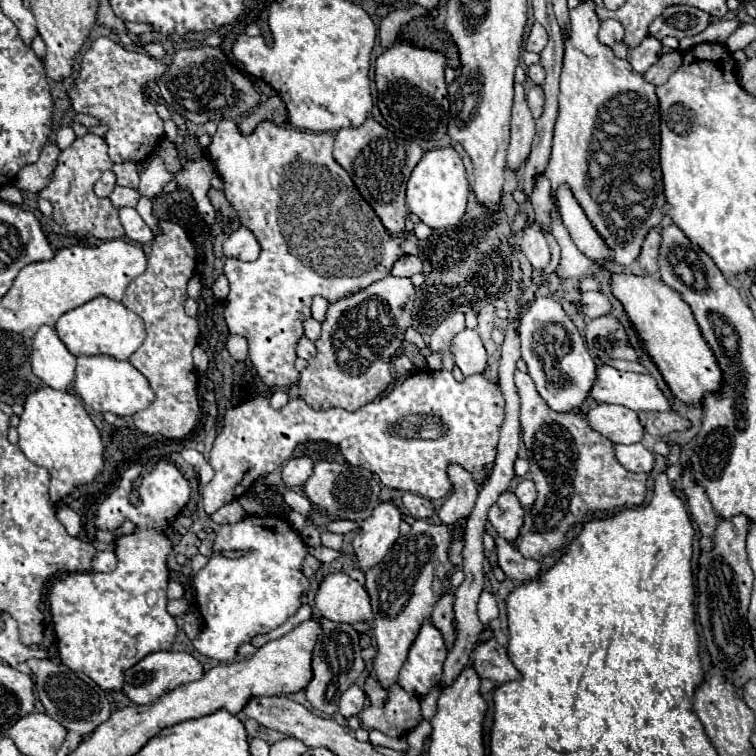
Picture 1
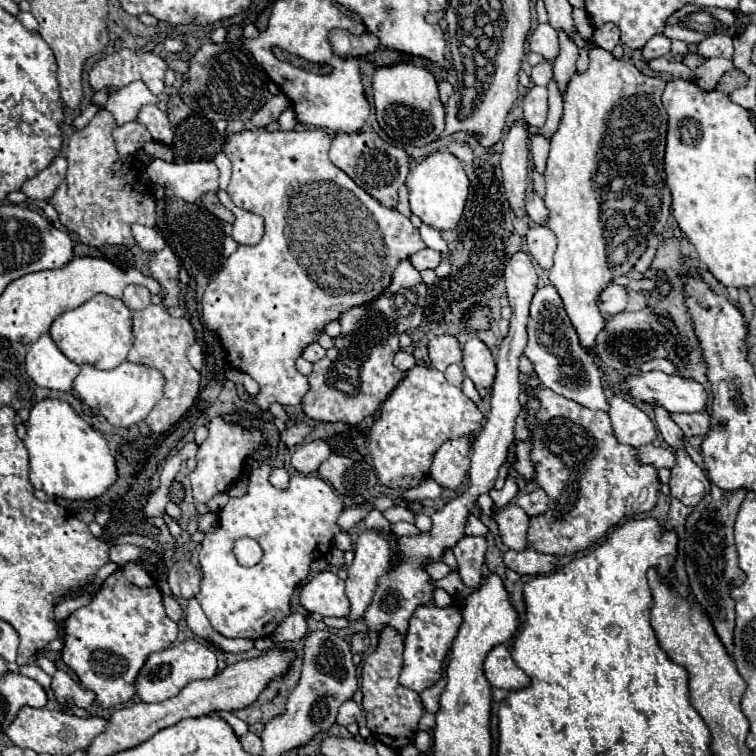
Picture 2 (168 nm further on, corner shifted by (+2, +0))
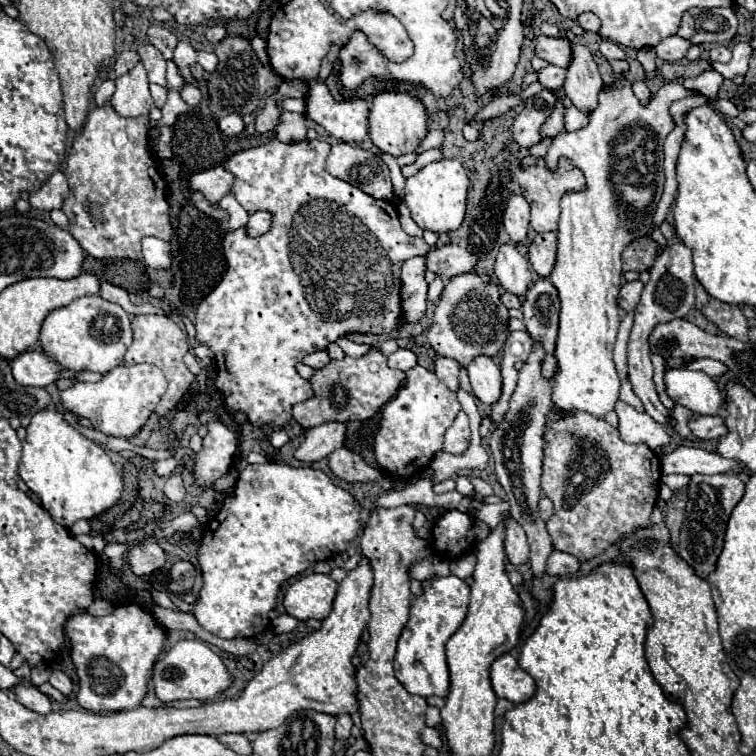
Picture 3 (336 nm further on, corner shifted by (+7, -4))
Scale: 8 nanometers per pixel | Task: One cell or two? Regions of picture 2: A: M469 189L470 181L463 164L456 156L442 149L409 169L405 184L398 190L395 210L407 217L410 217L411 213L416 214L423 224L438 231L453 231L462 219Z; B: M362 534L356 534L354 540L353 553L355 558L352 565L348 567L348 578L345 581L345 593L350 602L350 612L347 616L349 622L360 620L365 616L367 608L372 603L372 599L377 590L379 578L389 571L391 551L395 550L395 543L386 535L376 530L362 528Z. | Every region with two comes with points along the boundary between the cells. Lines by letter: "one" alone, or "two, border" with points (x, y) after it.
A: two, border (405, 184), (409, 210), (411, 212)
B: one

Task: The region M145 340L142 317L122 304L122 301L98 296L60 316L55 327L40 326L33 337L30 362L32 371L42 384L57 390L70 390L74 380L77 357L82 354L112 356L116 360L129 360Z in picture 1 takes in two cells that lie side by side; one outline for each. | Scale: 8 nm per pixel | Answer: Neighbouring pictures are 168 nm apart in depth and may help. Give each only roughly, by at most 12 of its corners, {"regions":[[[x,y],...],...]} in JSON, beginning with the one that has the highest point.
{"regions":[[[98,296],[60,316],[74,356],[129,360],[145,340],[142,317]],[[40,326],[30,362],[42,384],[70,390],[77,356]]]}

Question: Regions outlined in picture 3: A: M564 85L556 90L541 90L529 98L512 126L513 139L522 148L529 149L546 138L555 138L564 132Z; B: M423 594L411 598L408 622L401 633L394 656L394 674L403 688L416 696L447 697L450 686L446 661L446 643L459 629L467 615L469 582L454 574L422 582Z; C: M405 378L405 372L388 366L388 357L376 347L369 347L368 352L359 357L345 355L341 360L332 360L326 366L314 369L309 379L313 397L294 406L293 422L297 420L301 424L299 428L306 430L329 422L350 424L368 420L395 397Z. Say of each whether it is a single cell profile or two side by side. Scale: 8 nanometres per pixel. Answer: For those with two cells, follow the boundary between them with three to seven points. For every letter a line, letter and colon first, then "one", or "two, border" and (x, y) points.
A: two, border (552, 90), (555, 100), (539, 130), (540, 139)
B: one
C: one

